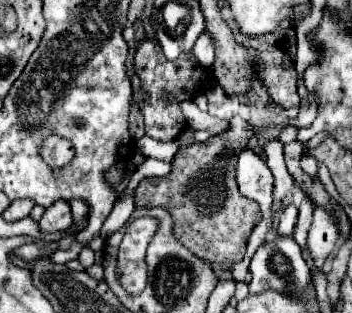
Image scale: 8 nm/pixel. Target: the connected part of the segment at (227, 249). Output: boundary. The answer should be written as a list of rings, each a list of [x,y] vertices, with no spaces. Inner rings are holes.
[[[233,117],[229,131],[215,135],[205,143],[181,147],[173,159],[173,171],[165,179],[143,179],[137,187],[137,201],[143,201],[145,207],[151,207],[151,195],[159,195],[157,205],[169,209],[175,219],[177,239],[191,253],[209,261],[219,279],[231,279],[231,263],[245,257],[247,239],[261,221],[259,205],[243,197],[235,183],[237,157],[247,147],[251,131],[255,131],[255,125],[241,117]]]

